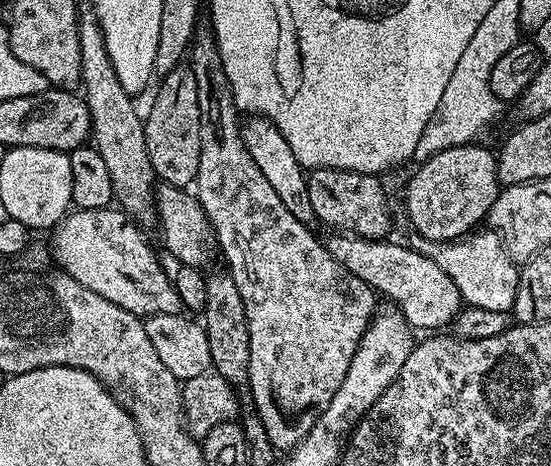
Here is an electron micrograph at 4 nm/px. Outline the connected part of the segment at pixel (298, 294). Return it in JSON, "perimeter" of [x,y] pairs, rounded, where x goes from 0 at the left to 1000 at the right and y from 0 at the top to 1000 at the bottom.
{"perimeter":[[[359,56],[350,69],[347,144],[354,159],[354,185],[361,191],[361,270],[365,320],[361,365],[354,388],[354,418],[387,487],[392,530],[408,547],[412,582],[421,592],[434,631],[441,631],[441,657],[448,665],[448,700],[456,717],[456,777],[448,841],[459,848],[463,891],[477,906],[485,940],[497,964],[530,966],[572,914],[579,888],[593,880],[608,837],[630,803],[637,768],[688,661],[688,637],[644,588],[637,588],[613,558],[601,554],[588,521],[566,487],[535,472],[514,442],[497,401],[477,382],[463,356],[456,330],[436,292],[434,234],[423,215],[423,195],[405,150],[401,118],[387,62]]]}

